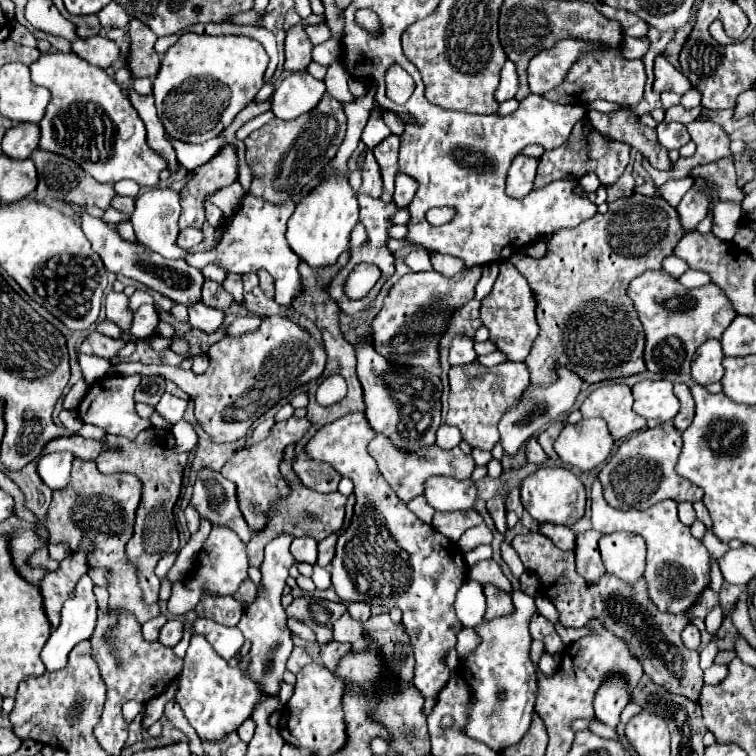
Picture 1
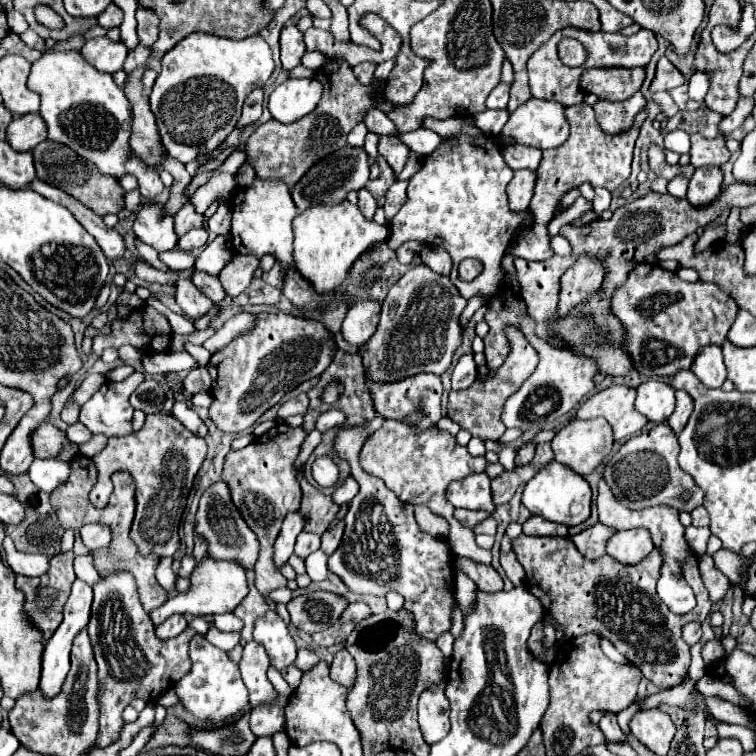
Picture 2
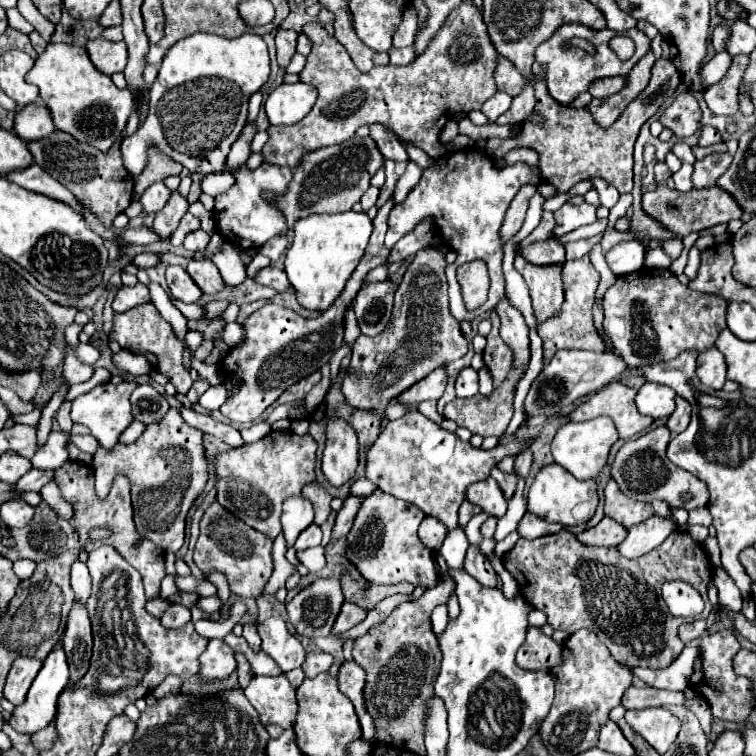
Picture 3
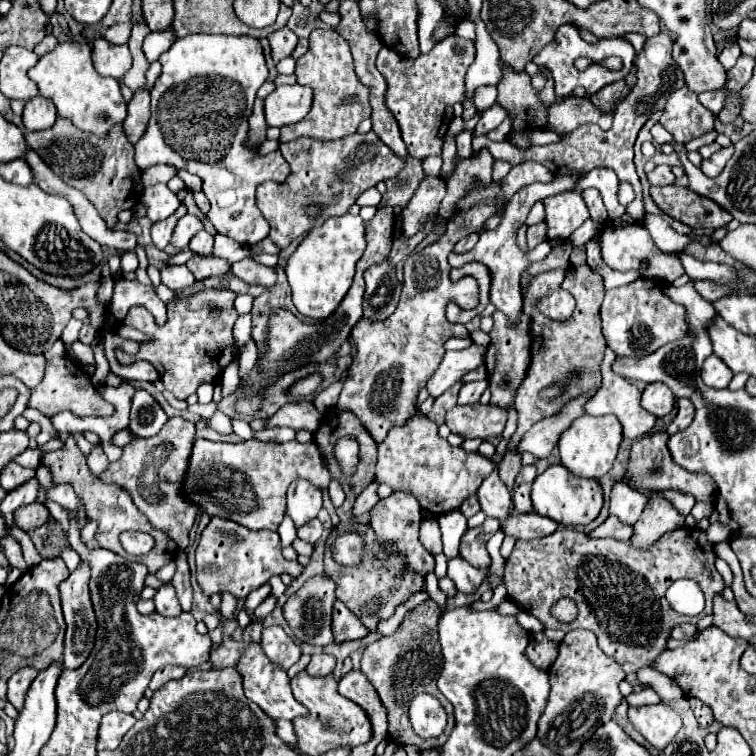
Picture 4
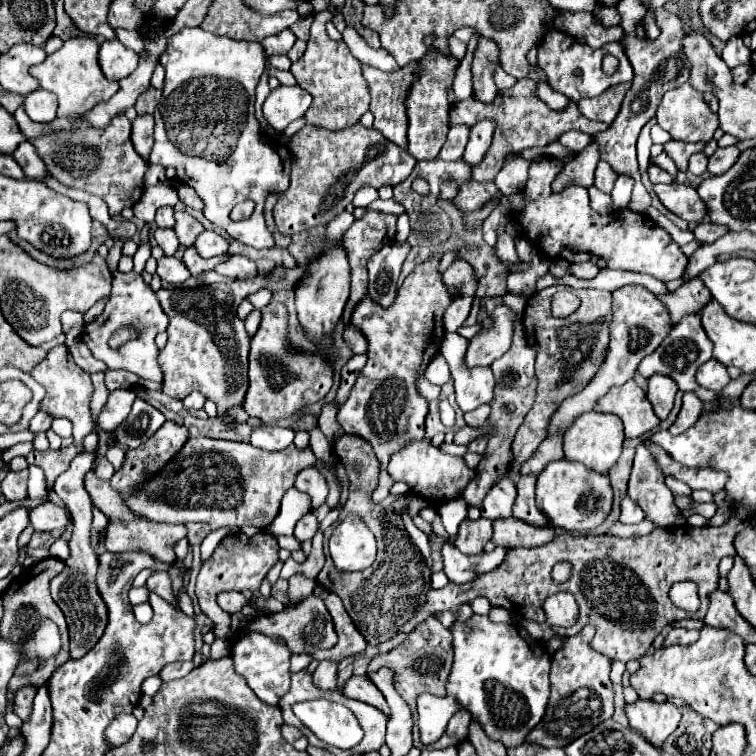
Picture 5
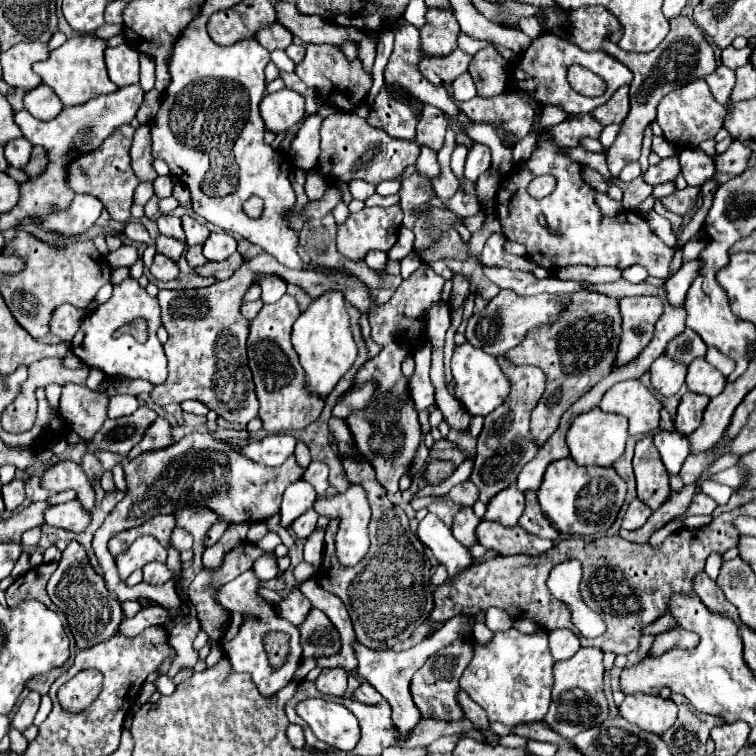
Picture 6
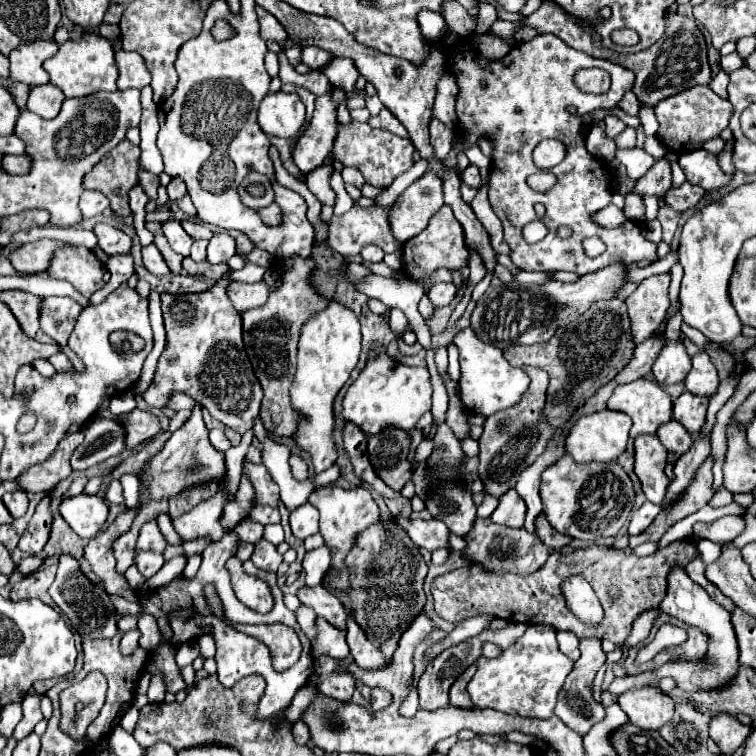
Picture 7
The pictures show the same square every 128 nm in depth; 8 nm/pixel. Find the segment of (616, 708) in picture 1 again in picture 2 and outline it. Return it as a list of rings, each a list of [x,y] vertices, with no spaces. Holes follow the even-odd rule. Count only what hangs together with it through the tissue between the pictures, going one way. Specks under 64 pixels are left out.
[[[614,714],[604,716],[598,726],[600,726],[606,742],[624,742],[624,740],[626,740],[624,732],[618,728],[618,722],[616,722],[616,716],[614,716]]]

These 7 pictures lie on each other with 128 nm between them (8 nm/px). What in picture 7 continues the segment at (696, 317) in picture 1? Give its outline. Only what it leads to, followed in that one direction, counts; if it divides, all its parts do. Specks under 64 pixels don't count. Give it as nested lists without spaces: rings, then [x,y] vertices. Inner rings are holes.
[[[670,274],[650,276],[642,280],[640,286],[626,298],[636,344],[650,338],[650,334],[664,320],[666,310],[670,306],[668,284],[670,284]]]

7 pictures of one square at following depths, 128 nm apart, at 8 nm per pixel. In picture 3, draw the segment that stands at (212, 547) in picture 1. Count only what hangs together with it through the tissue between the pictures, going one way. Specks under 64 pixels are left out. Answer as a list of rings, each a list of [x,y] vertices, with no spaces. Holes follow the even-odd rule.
[[[218,596],[199,597],[196,606],[200,606],[204,612],[220,612],[222,602]],[[150,598],[148,602],[146,602],[146,610],[152,614],[152,616],[162,616],[162,612],[166,610],[166,606],[168,606],[168,600],[162,600],[162,598]]]

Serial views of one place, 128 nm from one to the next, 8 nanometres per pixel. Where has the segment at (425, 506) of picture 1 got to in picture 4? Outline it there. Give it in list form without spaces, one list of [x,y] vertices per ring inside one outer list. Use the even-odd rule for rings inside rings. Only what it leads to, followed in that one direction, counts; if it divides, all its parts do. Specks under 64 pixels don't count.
[[[424,520],[420,524],[420,542],[432,554],[440,554],[442,552],[442,538],[440,538],[440,528],[438,528],[436,520]]]

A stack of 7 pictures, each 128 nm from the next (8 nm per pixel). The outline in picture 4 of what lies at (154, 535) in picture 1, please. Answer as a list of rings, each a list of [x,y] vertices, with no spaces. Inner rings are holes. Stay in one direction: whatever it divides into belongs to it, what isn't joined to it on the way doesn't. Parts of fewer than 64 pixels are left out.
[[[170,418],[156,436],[134,438],[130,444],[126,444],[122,458],[110,464],[110,468],[100,476],[100,480],[108,484],[126,488],[136,508],[148,516],[154,528],[164,530],[182,550],[190,542],[188,532],[198,514],[198,506],[188,504],[188,500],[180,494],[180,484],[184,482],[188,458],[190,458],[192,444],[196,438],[194,432],[196,428],[192,422],[182,420],[182,418]]]

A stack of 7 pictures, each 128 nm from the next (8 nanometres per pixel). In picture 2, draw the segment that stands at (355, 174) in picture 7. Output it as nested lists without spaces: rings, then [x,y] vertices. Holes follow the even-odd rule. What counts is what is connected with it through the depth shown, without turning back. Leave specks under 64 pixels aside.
[[[362,188],[360,192],[358,192],[358,208],[362,210],[362,214],[368,218],[368,220],[372,220],[374,218],[374,212],[376,212],[376,200],[374,200],[374,196],[366,190],[366,188]]]

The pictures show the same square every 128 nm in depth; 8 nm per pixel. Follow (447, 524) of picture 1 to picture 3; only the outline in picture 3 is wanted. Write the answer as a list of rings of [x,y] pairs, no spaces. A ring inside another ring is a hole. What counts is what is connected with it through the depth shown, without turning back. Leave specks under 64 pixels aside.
[[[464,500],[462,502],[462,506],[460,506],[460,518],[458,518],[458,524],[464,528],[466,524],[468,524],[468,520],[482,512],[482,509],[476,504],[472,504],[472,502],[468,502],[468,500]]]

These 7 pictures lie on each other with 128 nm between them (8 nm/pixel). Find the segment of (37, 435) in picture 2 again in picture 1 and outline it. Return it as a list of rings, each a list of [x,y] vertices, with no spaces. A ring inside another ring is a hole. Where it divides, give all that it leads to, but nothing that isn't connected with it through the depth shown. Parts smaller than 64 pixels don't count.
[[[72,434],[72,436],[58,436],[58,438],[52,438],[46,446],[44,446],[44,452],[42,454],[52,454],[52,452],[72,452],[76,458],[82,458],[82,460],[96,460],[96,456],[100,454],[102,450],[102,442],[96,442],[96,440],[86,440],[78,434]]]

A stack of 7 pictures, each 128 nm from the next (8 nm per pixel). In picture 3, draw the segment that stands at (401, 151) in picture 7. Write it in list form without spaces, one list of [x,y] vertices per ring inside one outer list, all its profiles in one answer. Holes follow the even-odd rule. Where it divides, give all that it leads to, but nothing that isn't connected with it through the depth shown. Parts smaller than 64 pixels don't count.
[[[352,136],[342,144],[318,148],[302,156],[284,194],[264,192],[264,200],[268,200],[270,204],[274,204],[276,208],[284,212],[288,232],[284,236],[276,236],[268,240],[268,244],[264,244],[260,252],[266,254],[272,262],[276,262],[292,242],[292,230],[296,220],[312,216],[312,214],[338,214],[338,212],[350,210],[356,202],[360,202],[362,194],[370,186],[370,178],[382,166],[384,166],[384,156],[380,154],[380,150],[376,148],[376,142],[370,136],[364,136],[364,138]]]

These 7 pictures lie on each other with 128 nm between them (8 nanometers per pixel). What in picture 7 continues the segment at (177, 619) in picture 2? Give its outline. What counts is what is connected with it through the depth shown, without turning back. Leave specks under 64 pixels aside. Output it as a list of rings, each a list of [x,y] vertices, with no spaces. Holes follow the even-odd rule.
[[[138,552],[136,554],[136,566],[142,572],[144,578],[152,578],[164,564],[164,558],[160,552]]]

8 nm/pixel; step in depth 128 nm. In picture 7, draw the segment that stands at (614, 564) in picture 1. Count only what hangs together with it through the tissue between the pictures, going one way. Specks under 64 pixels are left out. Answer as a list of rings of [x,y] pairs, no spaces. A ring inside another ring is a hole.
[[[638,436],[634,438],[634,472],[642,482],[642,490],[646,498],[654,504],[662,504],[666,496],[666,488],[670,484],[668,476],[664,474],[668,450],[662,446],[658,436]]]

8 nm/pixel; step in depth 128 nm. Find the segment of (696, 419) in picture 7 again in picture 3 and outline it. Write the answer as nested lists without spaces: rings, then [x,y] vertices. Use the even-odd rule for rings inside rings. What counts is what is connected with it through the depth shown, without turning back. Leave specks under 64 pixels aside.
[[[676,398],[676,410],[674,410],[674,414],[668,418],[668,428],[670,428],[670,432],[672,432],[672,436],[676,436],[676,434],[680,434],[680,432],[684,432],[686,430],[686,426],[688,426],[688,422],[690,422],[690,412],[692,412],[692,408],[690,408],[690,404],[684,400],[684,398]]]

